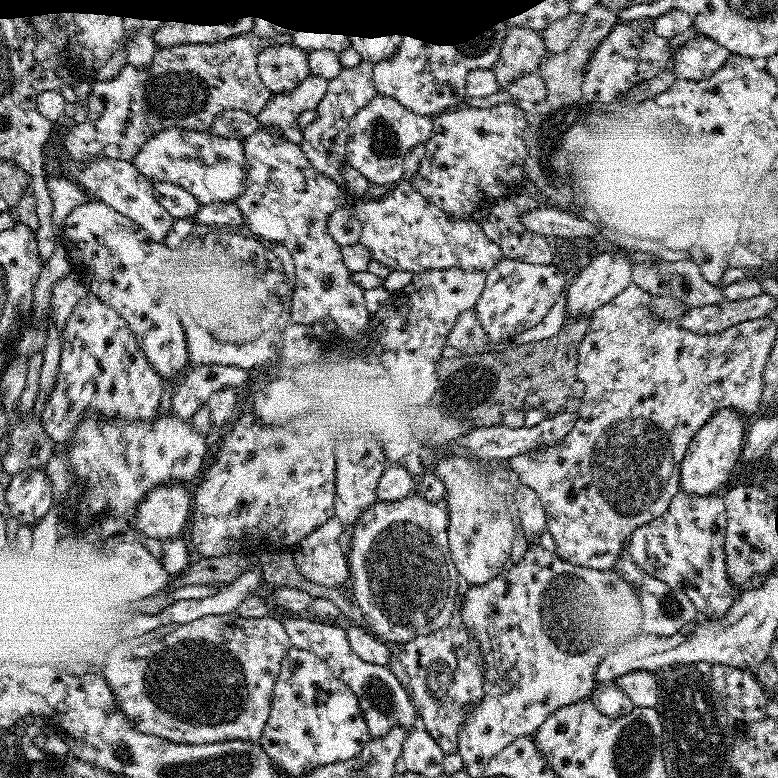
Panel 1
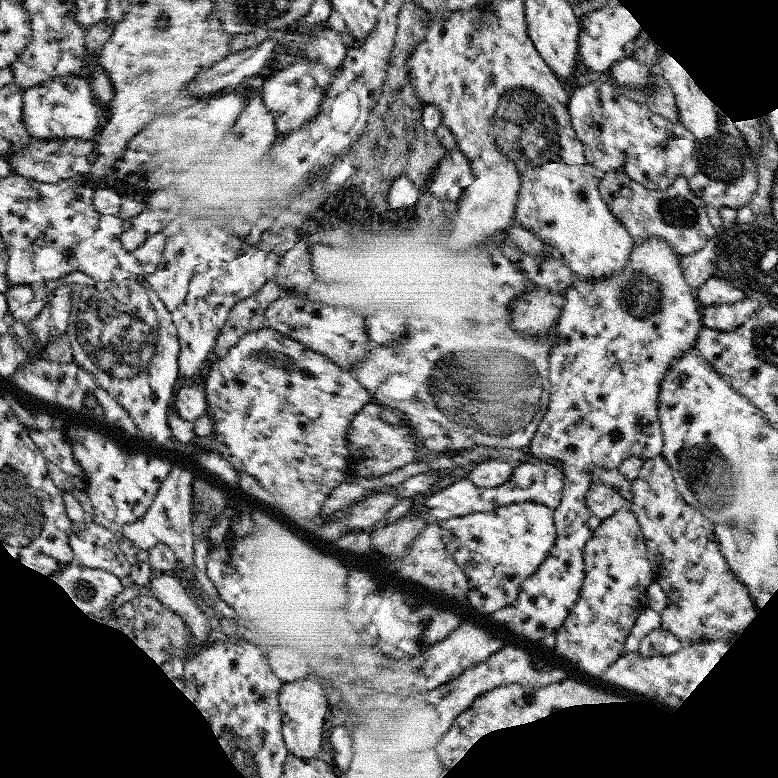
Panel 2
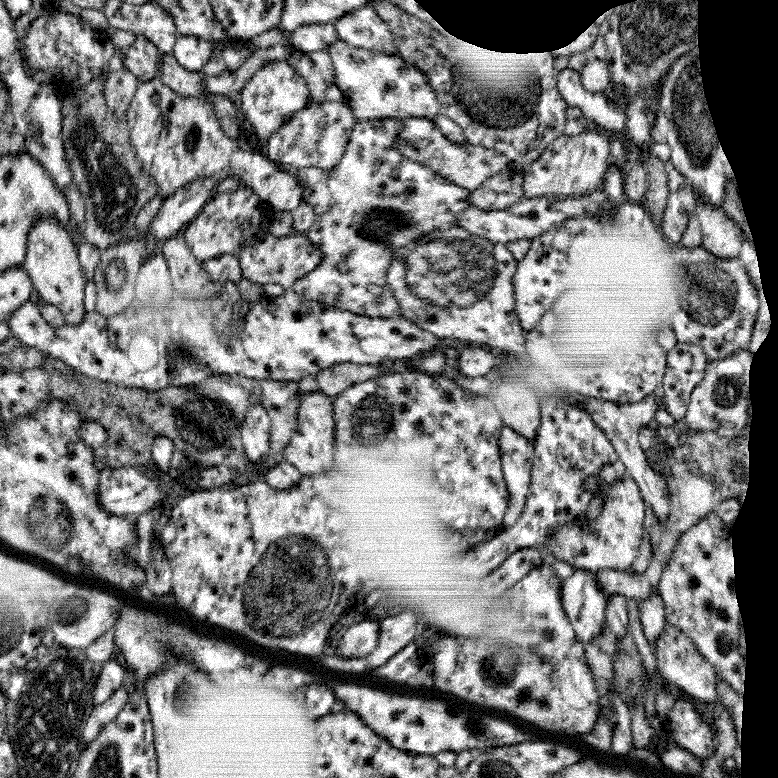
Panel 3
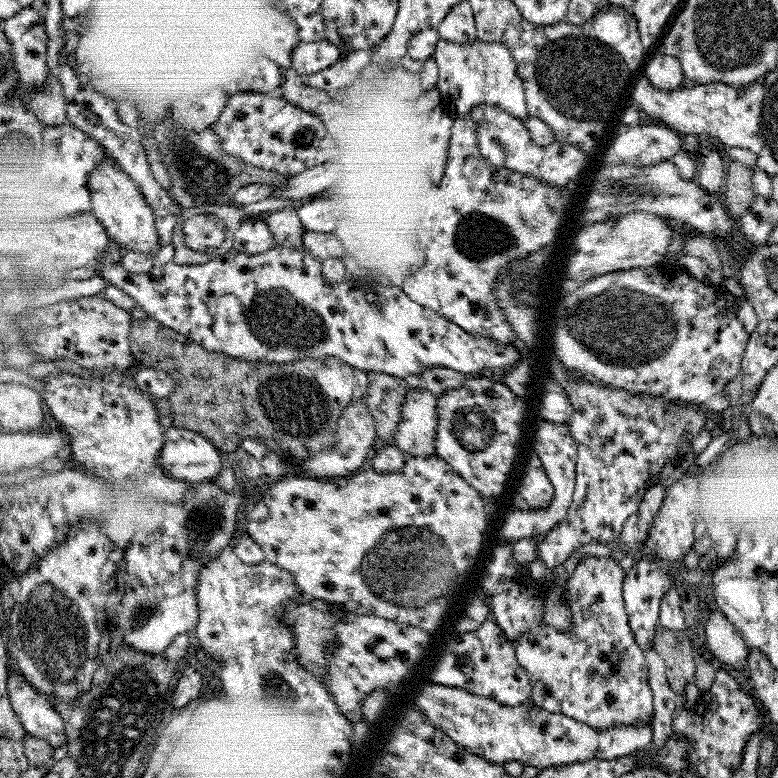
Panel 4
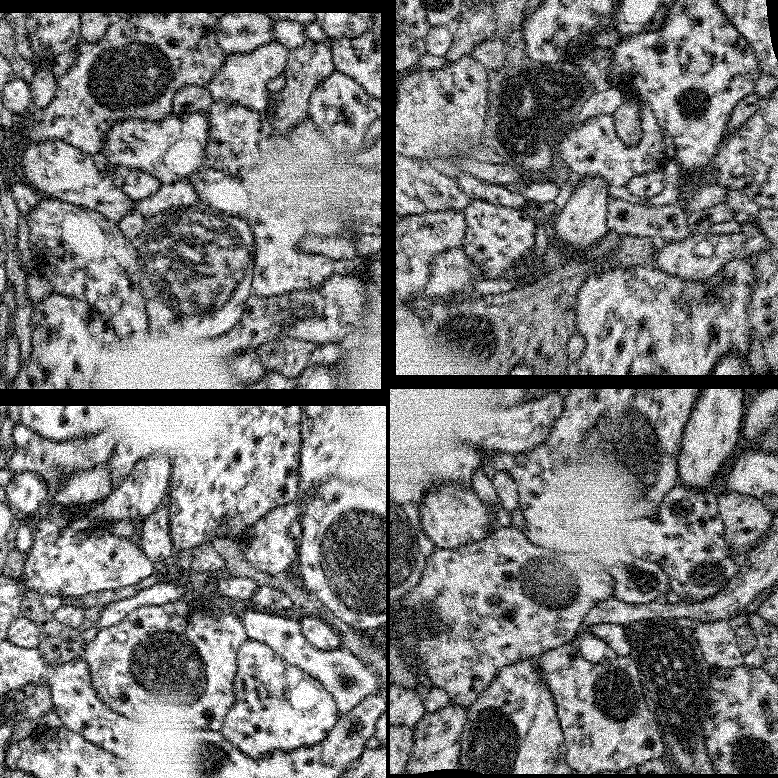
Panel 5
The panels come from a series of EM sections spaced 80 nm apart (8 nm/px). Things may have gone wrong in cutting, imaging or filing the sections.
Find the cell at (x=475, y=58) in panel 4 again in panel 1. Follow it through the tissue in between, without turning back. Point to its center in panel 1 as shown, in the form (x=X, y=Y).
(x=280, y=114)

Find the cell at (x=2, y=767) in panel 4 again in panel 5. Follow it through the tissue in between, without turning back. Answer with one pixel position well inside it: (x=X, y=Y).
(x=770, y=640)

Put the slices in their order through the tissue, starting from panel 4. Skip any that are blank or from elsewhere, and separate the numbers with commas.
4, 3, 2, 5, 1

